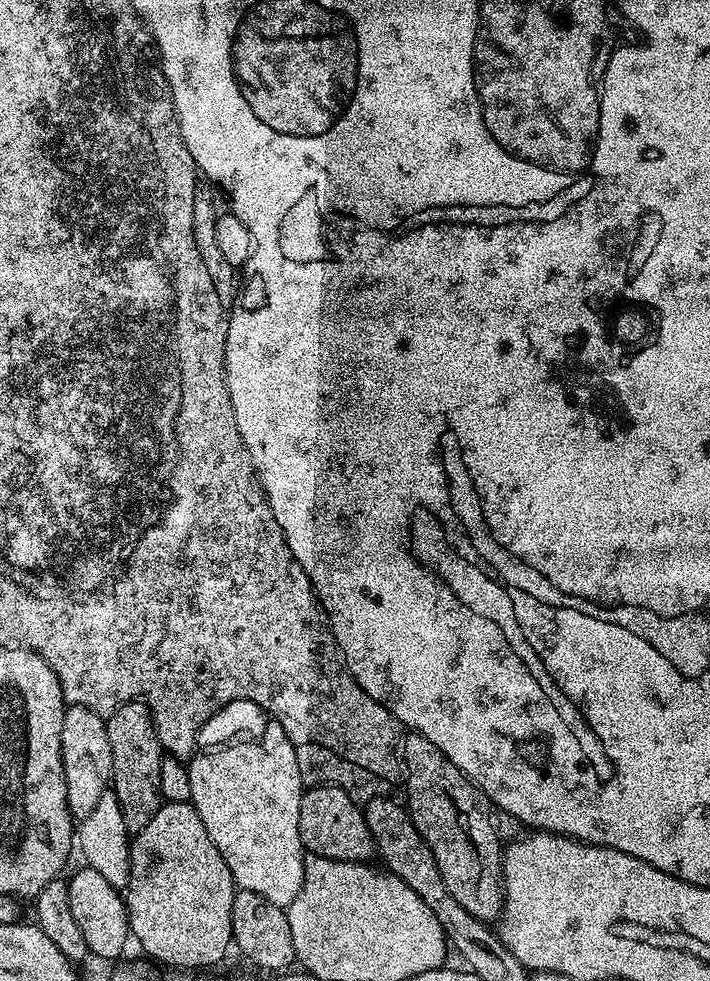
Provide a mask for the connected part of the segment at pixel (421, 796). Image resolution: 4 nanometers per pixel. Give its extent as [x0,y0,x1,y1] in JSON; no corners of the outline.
[402,731,504,922]

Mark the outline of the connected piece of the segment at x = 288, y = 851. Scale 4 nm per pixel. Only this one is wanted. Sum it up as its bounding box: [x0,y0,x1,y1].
[187,722,306,906]

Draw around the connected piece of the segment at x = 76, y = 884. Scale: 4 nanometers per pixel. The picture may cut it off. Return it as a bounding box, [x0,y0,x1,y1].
[68,866,130,961]

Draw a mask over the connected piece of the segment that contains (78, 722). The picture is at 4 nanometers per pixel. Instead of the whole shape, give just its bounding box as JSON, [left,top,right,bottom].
[62,704,112,821]

